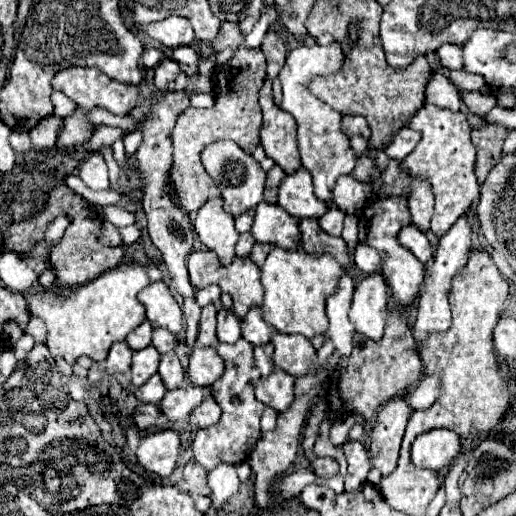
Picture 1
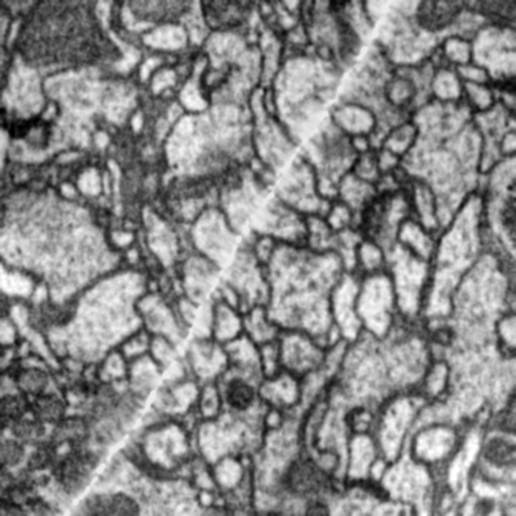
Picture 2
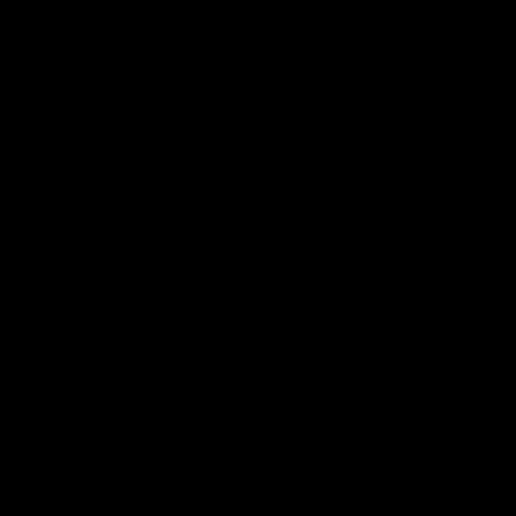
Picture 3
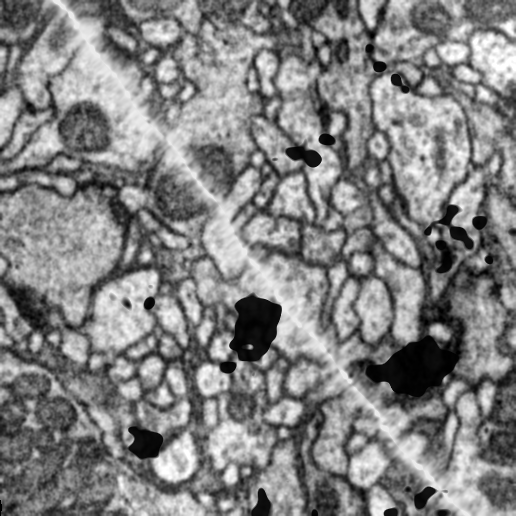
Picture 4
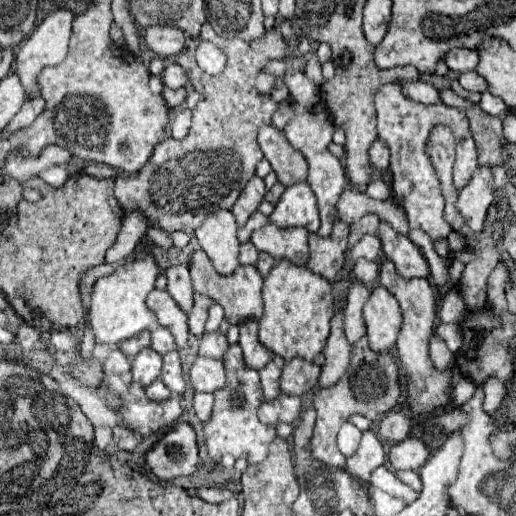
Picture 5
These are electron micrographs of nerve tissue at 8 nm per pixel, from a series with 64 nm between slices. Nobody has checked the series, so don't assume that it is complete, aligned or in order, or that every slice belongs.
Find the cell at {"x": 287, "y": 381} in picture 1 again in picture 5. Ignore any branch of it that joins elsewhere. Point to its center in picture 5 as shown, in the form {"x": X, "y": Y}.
{"x": 286, "y": 409}

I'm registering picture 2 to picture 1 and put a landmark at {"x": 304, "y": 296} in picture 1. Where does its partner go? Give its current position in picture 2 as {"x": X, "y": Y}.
{"x": 308, "y": 290}

